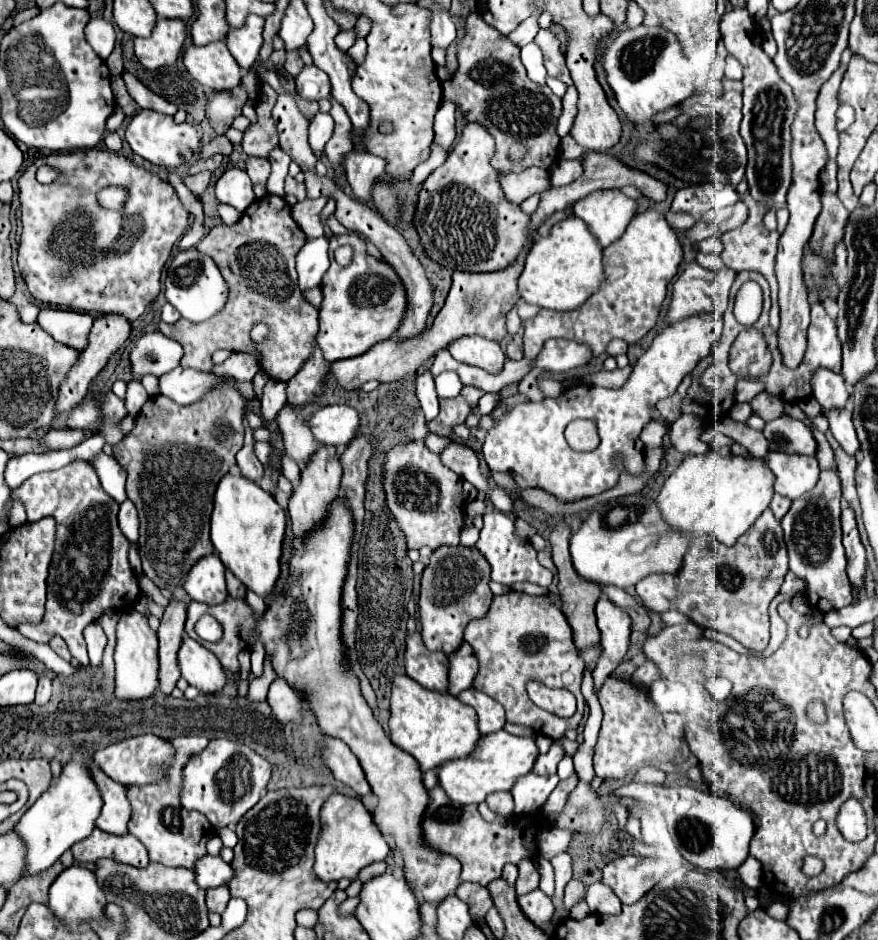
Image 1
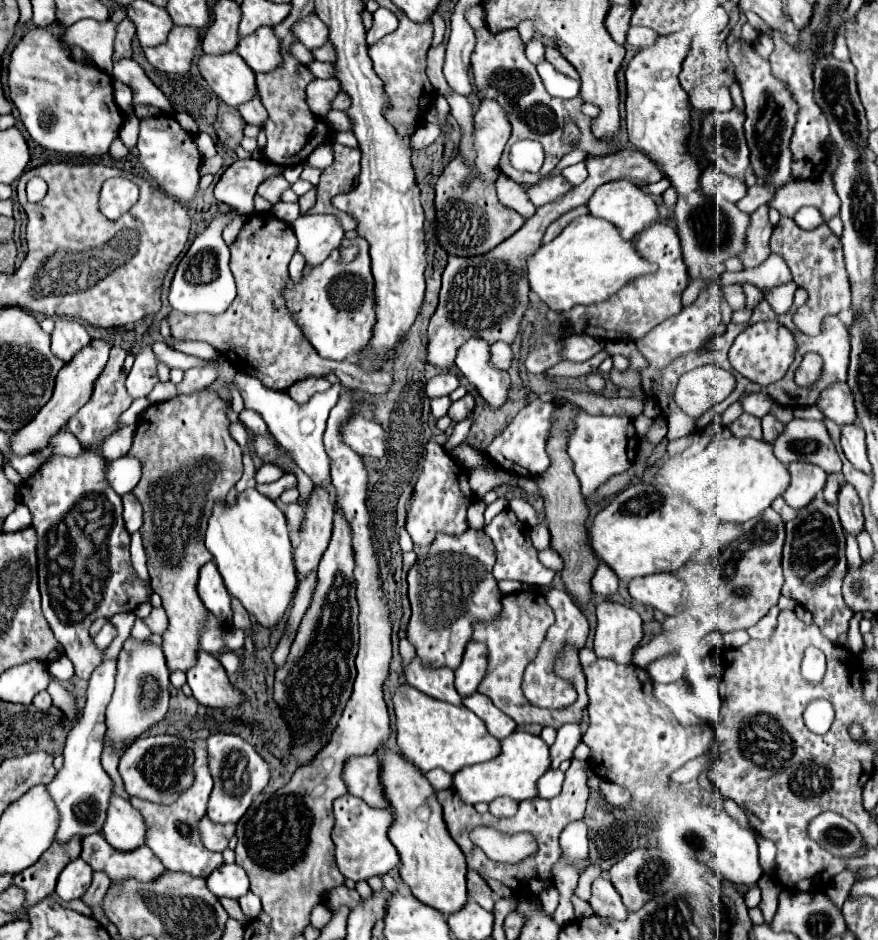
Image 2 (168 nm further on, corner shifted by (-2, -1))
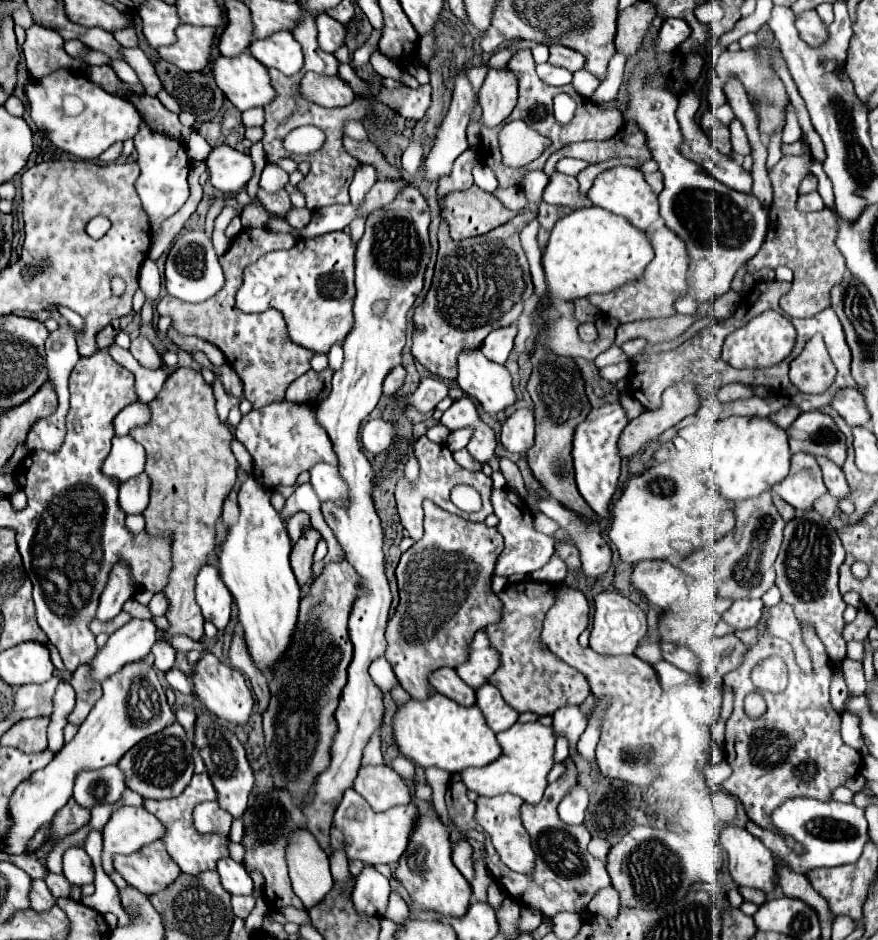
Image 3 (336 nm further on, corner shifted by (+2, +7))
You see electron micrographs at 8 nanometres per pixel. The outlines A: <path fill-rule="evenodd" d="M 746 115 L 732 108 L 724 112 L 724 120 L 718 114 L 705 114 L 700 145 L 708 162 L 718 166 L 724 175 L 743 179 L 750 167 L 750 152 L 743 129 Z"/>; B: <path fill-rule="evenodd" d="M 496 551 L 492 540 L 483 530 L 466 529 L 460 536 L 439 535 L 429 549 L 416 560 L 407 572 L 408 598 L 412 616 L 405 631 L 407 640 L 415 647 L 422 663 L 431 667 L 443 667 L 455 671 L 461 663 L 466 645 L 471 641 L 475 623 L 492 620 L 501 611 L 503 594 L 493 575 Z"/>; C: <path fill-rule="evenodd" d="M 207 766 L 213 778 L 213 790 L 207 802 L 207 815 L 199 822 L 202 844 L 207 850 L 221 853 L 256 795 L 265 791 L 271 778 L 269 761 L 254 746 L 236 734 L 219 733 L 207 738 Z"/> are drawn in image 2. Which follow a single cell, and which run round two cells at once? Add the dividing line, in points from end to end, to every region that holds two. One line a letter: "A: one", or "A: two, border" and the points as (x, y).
A: one
B: one
C: two, border (206, 817), (215, 823), (233, 824), (235, 826)

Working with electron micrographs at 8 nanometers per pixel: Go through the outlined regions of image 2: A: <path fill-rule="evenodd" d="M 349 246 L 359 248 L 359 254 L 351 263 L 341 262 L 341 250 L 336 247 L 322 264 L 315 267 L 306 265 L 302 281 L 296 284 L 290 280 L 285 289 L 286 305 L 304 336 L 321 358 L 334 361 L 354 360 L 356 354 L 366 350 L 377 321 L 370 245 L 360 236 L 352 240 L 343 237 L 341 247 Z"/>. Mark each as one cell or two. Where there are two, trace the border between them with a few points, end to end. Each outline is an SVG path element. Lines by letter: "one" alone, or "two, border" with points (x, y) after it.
A: one

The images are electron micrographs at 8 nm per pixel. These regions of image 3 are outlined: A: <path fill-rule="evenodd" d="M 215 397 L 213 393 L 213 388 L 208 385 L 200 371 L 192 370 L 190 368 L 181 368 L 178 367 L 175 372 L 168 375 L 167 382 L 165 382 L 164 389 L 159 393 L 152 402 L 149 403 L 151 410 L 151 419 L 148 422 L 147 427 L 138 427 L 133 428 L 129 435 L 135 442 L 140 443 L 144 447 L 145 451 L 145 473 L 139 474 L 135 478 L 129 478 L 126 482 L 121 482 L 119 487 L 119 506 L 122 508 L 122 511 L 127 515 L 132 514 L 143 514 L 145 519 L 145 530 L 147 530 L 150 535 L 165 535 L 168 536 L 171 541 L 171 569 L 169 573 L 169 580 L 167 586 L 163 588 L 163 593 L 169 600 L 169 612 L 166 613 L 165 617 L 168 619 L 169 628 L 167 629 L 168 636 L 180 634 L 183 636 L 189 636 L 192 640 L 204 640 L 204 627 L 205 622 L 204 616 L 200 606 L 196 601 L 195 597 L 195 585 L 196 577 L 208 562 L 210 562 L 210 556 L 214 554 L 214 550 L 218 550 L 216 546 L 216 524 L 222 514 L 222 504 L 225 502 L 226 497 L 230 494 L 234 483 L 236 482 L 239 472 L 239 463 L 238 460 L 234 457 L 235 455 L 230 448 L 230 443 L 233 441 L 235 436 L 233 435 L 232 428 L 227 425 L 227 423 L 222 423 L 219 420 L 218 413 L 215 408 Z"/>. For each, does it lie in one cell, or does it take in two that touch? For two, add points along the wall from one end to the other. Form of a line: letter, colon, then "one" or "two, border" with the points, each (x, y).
A: two, border (145, 472), (150, 481), (150, 493), (143, 513)

